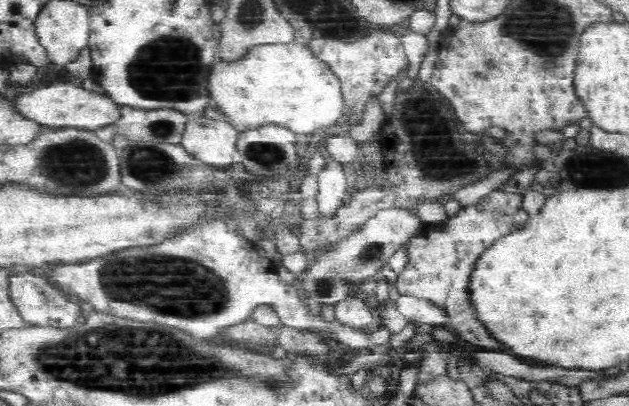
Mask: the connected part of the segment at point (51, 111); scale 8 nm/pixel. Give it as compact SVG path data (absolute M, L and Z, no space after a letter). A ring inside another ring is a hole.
M51 82L34 92L22 92L16 101L24 116L52 128L74 127L95 131L97 128L118 123L123 115L122 105L106 93L86 90L70 82Z

